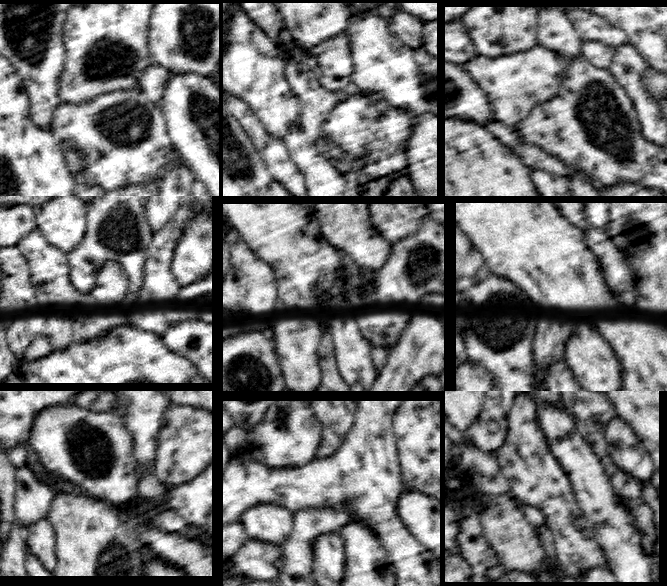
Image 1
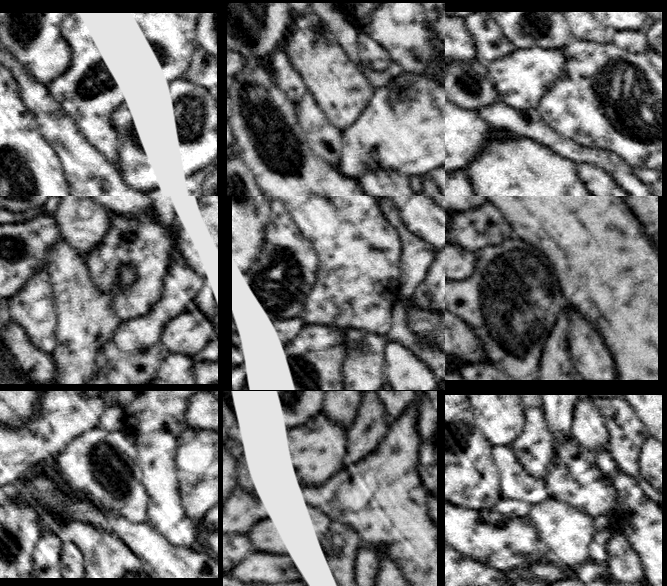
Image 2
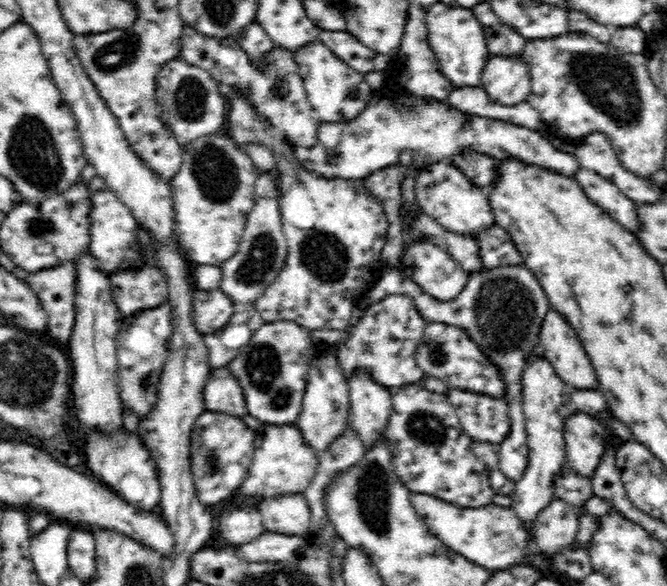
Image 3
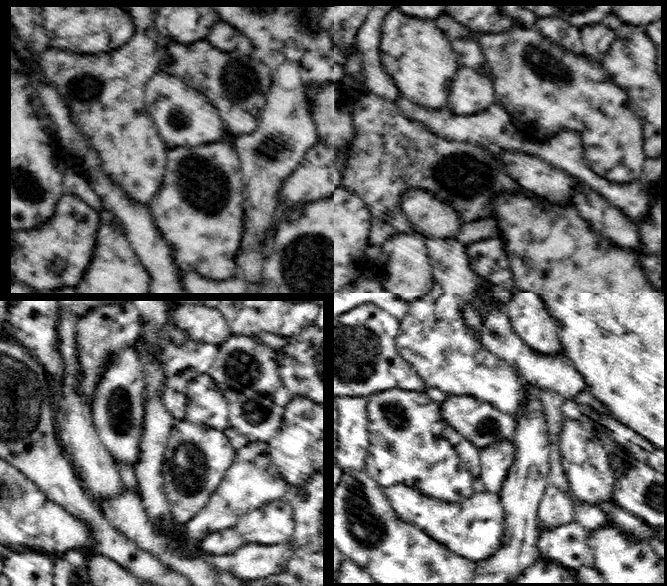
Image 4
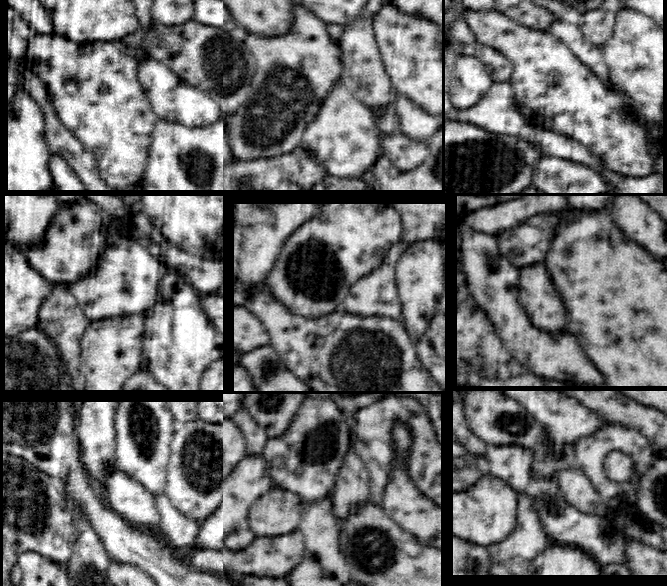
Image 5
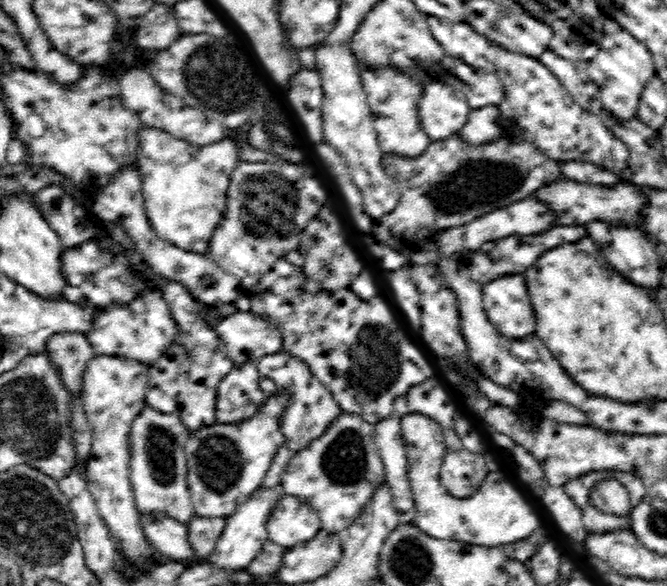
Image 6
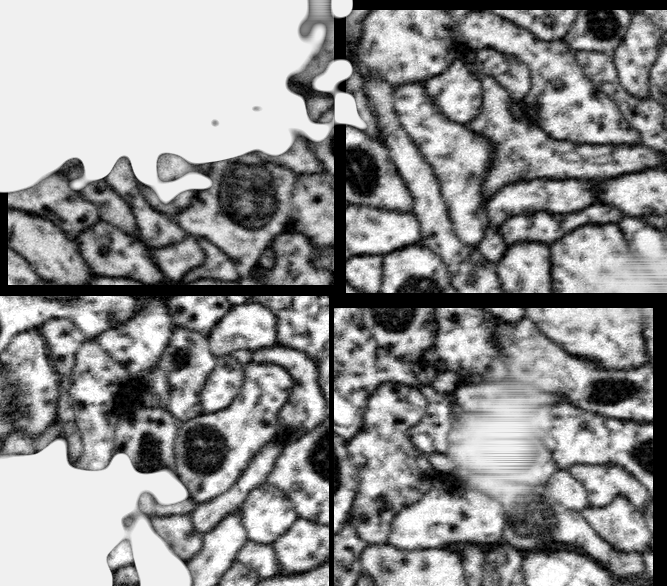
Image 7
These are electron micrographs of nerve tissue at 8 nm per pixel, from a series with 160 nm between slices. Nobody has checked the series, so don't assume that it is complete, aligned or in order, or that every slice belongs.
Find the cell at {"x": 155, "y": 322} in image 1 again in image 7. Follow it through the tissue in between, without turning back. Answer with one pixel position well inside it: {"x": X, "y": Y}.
{"x": 252, "y": 326}

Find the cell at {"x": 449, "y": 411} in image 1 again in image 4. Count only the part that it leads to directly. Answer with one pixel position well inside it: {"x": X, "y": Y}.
{"x": 483, "y": 425}

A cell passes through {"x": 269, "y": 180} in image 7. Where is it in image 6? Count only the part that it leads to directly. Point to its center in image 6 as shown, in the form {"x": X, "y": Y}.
{"x": 270, "y": 204}

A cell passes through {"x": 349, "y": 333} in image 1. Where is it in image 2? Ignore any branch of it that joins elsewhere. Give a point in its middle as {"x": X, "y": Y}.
{"x": 414, "y": 381}

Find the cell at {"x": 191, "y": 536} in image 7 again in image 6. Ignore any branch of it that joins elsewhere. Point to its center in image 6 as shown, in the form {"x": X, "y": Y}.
{"x": 169, "y": 538}

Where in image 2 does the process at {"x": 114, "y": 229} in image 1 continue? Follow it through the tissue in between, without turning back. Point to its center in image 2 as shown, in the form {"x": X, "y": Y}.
{"x": 143, "y": 240}

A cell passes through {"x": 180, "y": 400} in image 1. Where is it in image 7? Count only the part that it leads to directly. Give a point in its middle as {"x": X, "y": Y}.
{"x": 222, "y": 385}

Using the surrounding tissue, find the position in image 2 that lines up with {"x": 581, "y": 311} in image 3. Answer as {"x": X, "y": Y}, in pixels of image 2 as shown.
{"x": 590, "y": 292}

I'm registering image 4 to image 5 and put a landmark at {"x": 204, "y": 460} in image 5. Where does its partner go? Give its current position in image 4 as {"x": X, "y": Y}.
{"x": 190, "y": 457}

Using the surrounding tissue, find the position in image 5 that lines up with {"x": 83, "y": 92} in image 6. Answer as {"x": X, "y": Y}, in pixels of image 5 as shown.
{"x": 90, "y": 64}

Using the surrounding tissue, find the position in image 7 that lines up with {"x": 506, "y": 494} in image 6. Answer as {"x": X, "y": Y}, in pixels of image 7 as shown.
{"x": 469, "y": 506}

